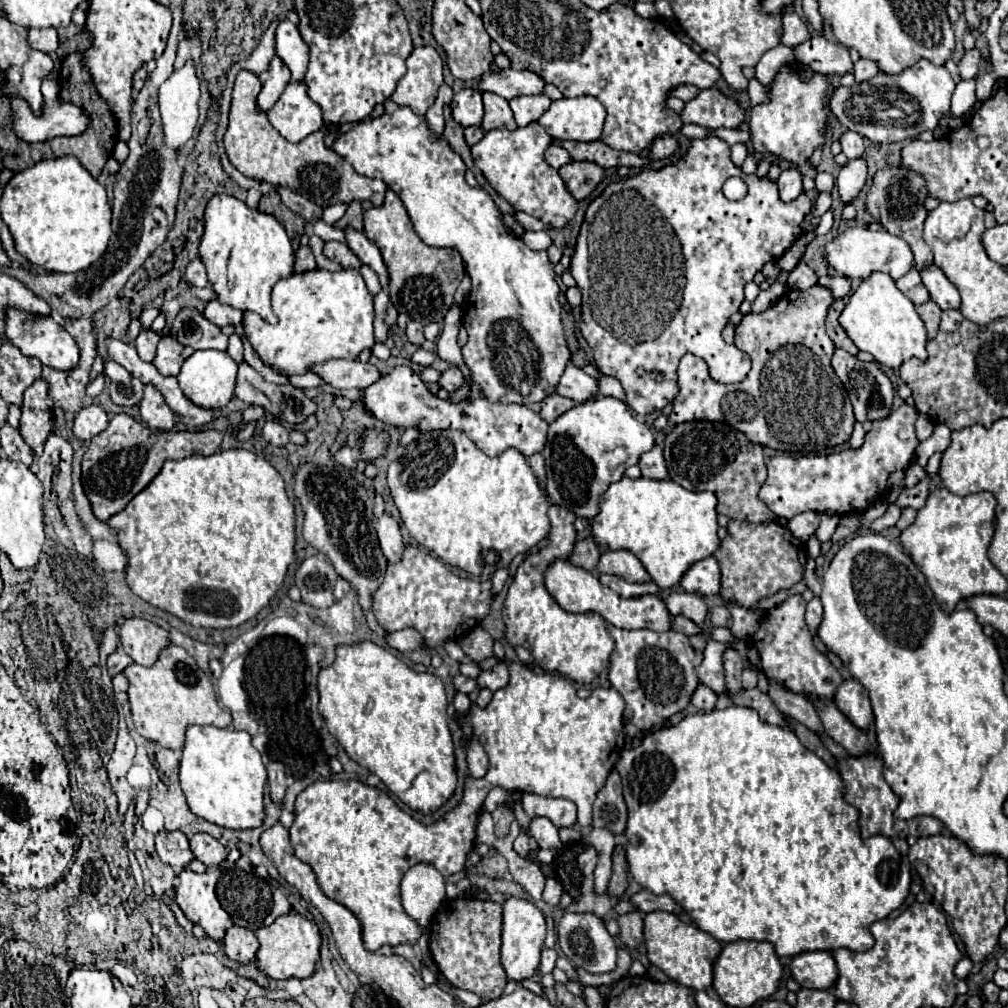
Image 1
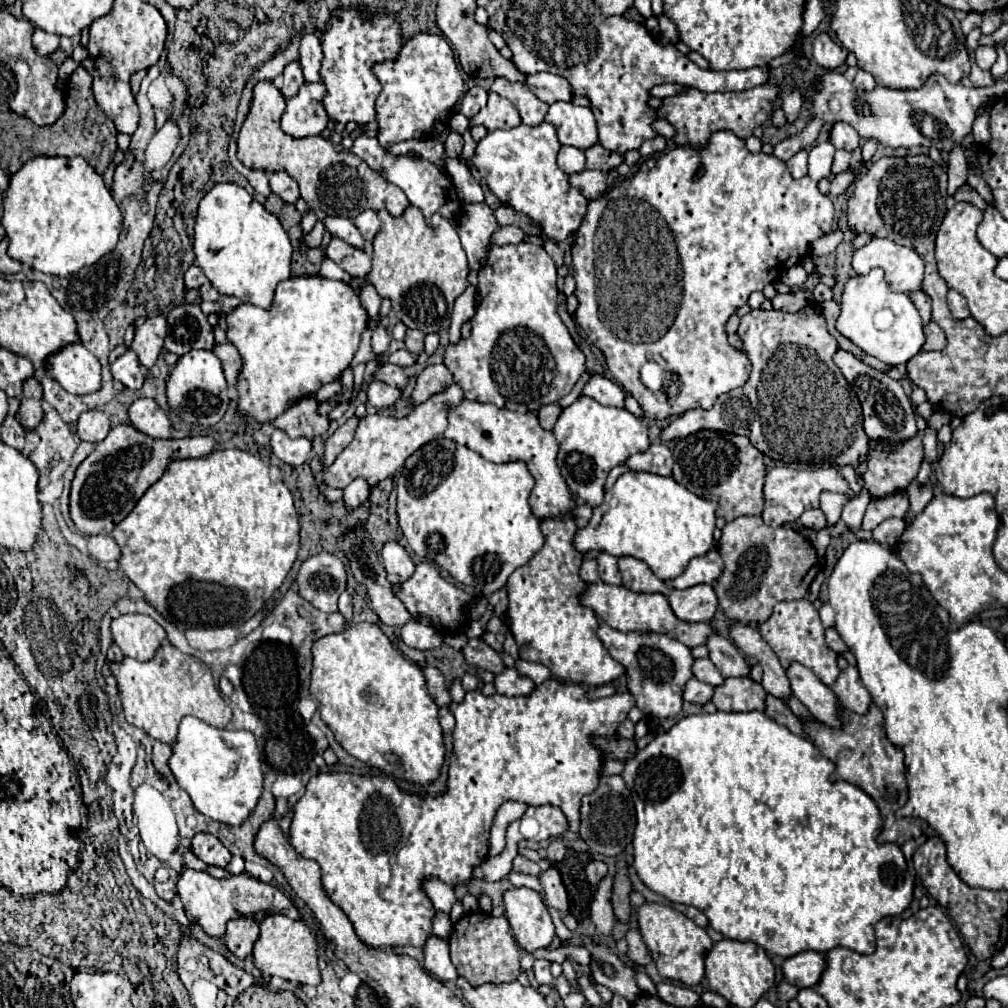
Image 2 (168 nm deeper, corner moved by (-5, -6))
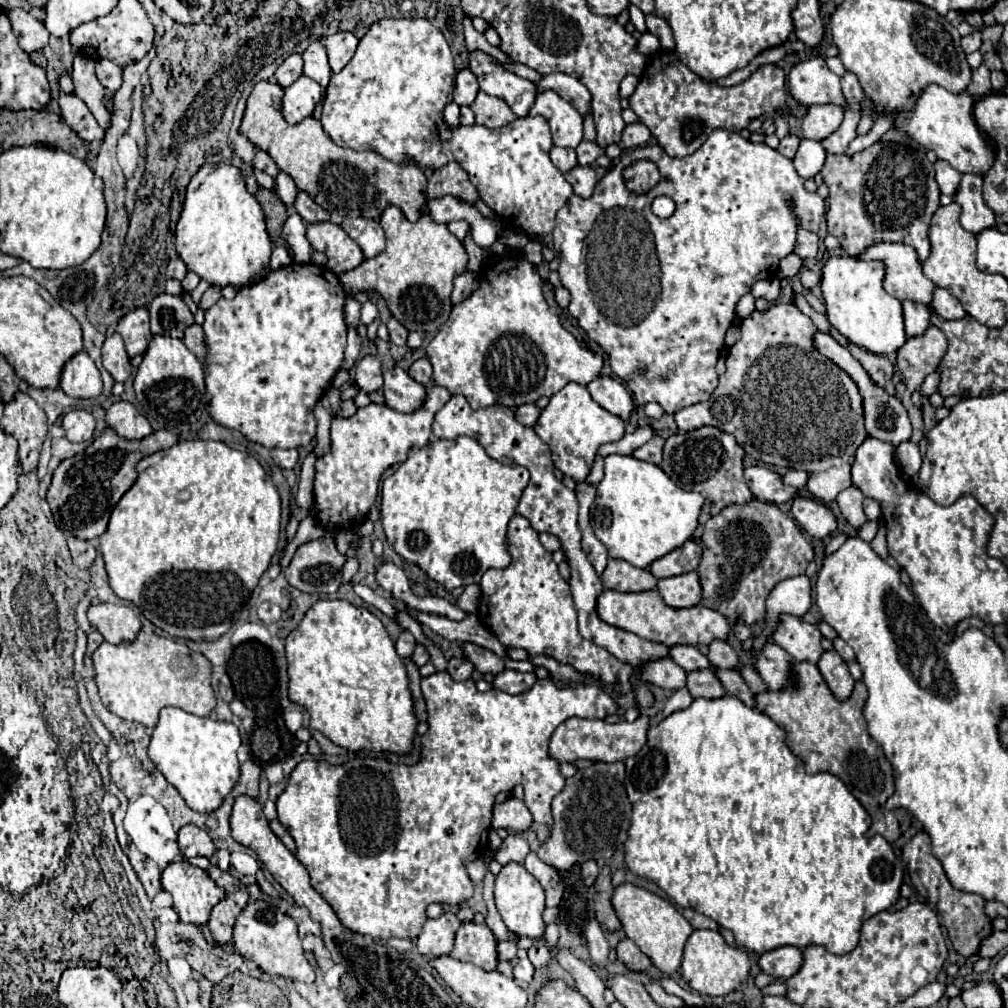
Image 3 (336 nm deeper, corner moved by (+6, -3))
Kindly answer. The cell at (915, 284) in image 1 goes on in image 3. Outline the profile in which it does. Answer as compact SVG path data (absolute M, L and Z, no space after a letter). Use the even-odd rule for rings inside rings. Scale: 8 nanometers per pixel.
M904 301L904 325L906 325L906 335L914 337L920 335L928 329L930 325L930 313L926 305L914 303L914 301Z

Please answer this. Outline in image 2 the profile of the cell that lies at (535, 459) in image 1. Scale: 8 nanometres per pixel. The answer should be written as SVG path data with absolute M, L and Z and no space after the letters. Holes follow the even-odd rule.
M543 520L541 530L545 530L543 548L529 560L529 564L517 568L507 584L507 626L517 642L521 660L541 662L559 680L579 682L585 686L605 686L611 680L625 674L625 666L611 658L597 638L599 620L595 612L581 604L581 594L585 592L585 582L579 578L579 566L583 562L581 552L571 548L571 540L577 532L575 520Z

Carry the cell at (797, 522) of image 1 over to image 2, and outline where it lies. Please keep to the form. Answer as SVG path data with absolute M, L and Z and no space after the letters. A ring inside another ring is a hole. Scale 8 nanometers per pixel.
M817 508L817 510L807 510L807 512L803 512L803 516L801 516L799 520L801 520L801 524L805 524L805 526L811 528L811 530L821 530L821 528L827 526L825 514L823 514L819 508Z

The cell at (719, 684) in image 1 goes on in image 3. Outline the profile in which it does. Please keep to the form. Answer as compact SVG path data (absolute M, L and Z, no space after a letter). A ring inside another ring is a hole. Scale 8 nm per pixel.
M674 645L674 647L670 647L670 657L686 673L690 673L692 669L708 669L710 667L708 657L702 655L696 647L690 647L690 645Z

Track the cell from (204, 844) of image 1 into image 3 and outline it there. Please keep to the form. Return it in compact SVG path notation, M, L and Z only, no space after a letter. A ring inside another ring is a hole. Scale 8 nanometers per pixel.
M184 825L178 831L178 847L186 859L190 859L190 857L208 857L210 859L216 851L216 845L210 839L210 835L196 825Z

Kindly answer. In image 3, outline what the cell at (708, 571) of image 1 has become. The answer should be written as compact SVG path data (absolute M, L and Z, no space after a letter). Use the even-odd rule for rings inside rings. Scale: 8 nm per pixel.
M686 541L680 549L674 549L672 553L654 561L650 565L650 571L656 579L676 577L680 573L696 571L698 563L700 563L700 543L698 541Z

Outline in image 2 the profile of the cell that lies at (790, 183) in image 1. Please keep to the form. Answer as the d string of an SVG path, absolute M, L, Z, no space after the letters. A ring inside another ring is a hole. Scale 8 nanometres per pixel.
M799 150L795 156L791 156L787 160L787 168L791 172L791 176L799 178L807 174L807 150Z

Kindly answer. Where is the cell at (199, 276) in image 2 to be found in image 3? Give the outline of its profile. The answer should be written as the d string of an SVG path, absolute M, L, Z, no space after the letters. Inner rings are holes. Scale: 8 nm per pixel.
M178 257L178 259L172 259L170 263L168 263L168 269L166 269L166 275L170 277L170 279L178 279L178 281L182 281L184 277L186 277L186 273L188 273L188 269L186 269L186 265L184 265L184 261Z

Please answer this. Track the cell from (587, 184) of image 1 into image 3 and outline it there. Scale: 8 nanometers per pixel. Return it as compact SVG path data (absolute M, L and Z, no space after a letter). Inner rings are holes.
M576 165L566 173L566 181L572 185L574 193L580 197L590 197L596 187L596 173L592 167L580 167Z

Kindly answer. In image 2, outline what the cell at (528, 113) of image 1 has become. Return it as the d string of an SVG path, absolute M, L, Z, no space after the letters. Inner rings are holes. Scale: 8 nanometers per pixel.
M493 80L491 84L491 90L505 96L507 100L513 102L513 106L519 110L521 114L521 120L523 124L527 126L537 126L543 122L547 110L549 110L549 104L541 102L529 88L527 84L521 84L521 82L509 82L509 80Z

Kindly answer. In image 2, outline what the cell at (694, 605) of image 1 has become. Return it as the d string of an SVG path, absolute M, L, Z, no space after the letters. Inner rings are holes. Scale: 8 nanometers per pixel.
M697 584L685 590L671 590L669 604L679 620L709 622L717 610L717 596L711 584Z

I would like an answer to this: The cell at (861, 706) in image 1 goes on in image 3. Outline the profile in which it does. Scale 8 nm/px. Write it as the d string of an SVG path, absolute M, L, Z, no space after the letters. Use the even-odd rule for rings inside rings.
M834 649L822 653L822 657L818 661L818 669L838 701L846 701L852 695L856 681L852 679L846 661Z

